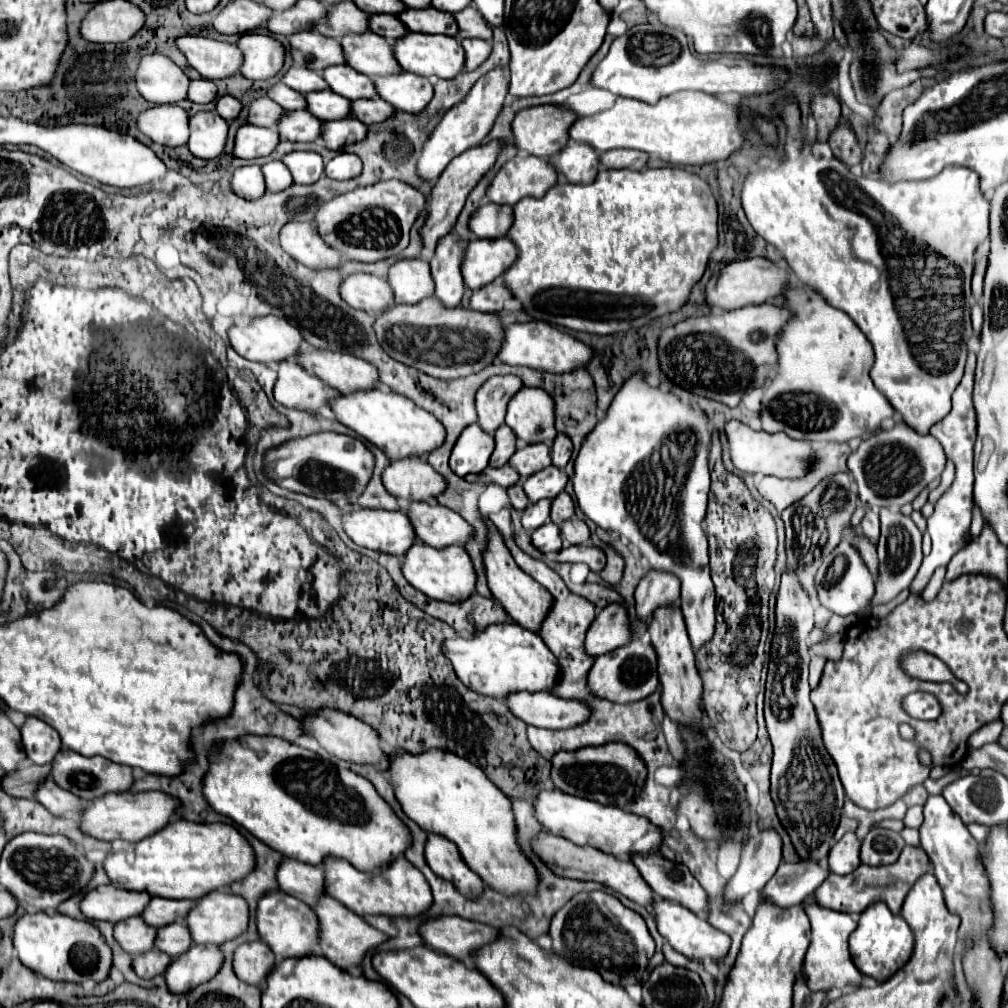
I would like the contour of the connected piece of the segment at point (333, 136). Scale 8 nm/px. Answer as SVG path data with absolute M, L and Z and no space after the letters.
M354 116L330 120L322 126L322 140L328 150L340 150L354 144L354 140L362 140L362 136L366 136L366 126Z

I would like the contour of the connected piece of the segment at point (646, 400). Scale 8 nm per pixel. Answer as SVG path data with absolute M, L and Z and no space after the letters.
M640 374L632 376L630 380L624 382L622 390L616 394L614 402L610 404L606 418L602 422L596 424L596 428L588 434L588 438L584 440L576 460L574 460L574 494L578 500L580 510L600 528L608 530L608 532L616 532L620 538L628 540L630 544L634 544L634 548L640 552L640 556L644 556L650 564L650 570L658 570L658 572L670 572L674 576L678 576L680 584L682 584L682 592L680 592L680 610L684 614L686 620L686 628L688 628L688 636L692 642L692 648L698 650L706 640L710 640L710 636L714 634L714 584L710 578L710 558L708 558L708 538L706 532L702 530L702 520L706 516L706 504L708 504L708 488L710 488L710 474L708 474L708 450L702 450L702 412L690 412L674 394L662 392L660 388L652 388L648 386Z

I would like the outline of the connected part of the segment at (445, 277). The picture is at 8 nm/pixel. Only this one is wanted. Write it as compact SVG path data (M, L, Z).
M448 234L438 242L436 254L430 260L430 270L432 270L432 278L434 278L434 296L440 300L440 304L444 308L454 308L460 304L462 300L462 292L464 292L464 284L462 284L462 274L460 274L460 264L462 260L462 246L458 244L458 236Z

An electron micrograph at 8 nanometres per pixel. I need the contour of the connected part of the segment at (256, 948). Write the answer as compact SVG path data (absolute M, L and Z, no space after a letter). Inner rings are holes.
M244 942L234 950L234 974L250 984L260 984L274 966L274 952L262 942Z

